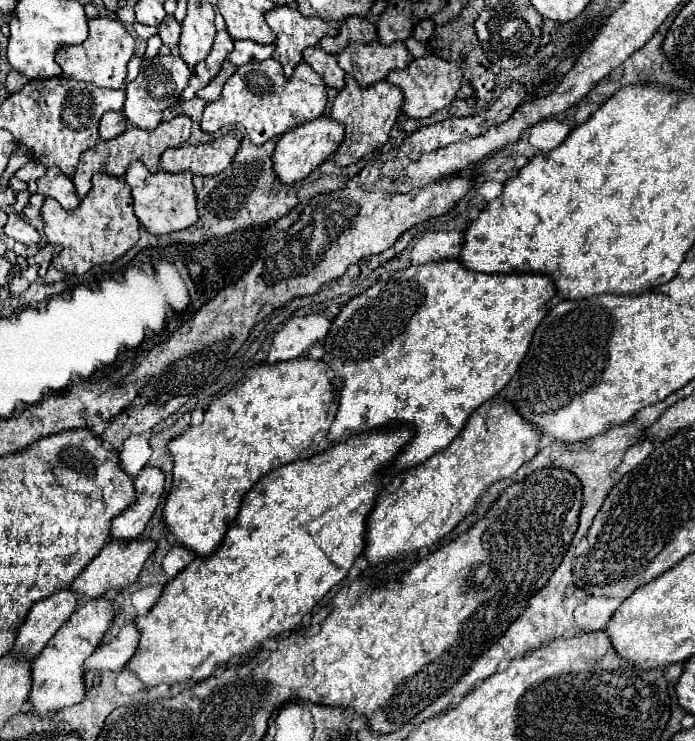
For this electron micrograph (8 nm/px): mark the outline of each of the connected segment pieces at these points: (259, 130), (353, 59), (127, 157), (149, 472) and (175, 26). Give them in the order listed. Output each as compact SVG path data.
M265 59L237 67L237 71L225 81L221 97L213 103L207 103L201 119L201 129L205 133L215 133L225 125L243 125L251 141L255 145L261 145L307 121L317 119L323 113L325 103L325 83L307 63L299 63L295 67L295 73L285 79L279 61Z
M373 41L367 45L347 45L347 49L337 55L337 61L341 69L357 81L357 85L369 87L383 81L391 69L407 67L411 55L401 41L393 45L379 45Z
M179 115L179 117L173 117L171 121L163 121L155 131L141 131L137 127L131 127L131 129L123 131L121 135L117 135L115 139L99 141L95 147L87 149L81 155L79 167L77 167L75 175L73 175L75 193L79 197L87 195L89 189L91 189L91 177L95 173L107 173L107 175L113 175L113 177L123 177L131 161L141 161L149 169L149 173L157 173L161 153L165 149L169 149L169 147L179 147L183 141L187 141L189 131L191 131L191 119L187 115Z
M145 467L139 471L139 475L135 477L137 499L133 505L129 505L111 521L111 541L113 539L131 541L145 531L153 511L159 505L163 485L165 485L165 475L159 469Z
M167 15L157 29L159 29L159 37L163 39L163 43L165 43L167 47L175 47L175 45L177 45L179 35L181 35L181 27L179 27L179 23L175 21L175 17L169 17L169 15Z

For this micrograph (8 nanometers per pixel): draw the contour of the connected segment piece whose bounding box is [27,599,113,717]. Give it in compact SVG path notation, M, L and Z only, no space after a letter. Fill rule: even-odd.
M87 601L87 605L79 605L67 623L63 623L57 633L49 639L45 649L33 659L31 663L31 691L29 691L29 703L31 713L35 717L47 717L49 713L55 713L63 707L71 707L83 699L85 683L83 683L83 661L97 649L101 637L109 629L109 623L113 619L111 601Z

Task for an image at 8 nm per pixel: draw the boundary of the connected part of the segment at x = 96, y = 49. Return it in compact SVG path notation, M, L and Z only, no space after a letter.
M97 17L89 19L89 37L79 45L67 45L59 49L55 53L55 61L63 69L63 77L95 83L97 87L121 89L127 79L127 63L131 61L133 51L135 51L135 39L117 19Z

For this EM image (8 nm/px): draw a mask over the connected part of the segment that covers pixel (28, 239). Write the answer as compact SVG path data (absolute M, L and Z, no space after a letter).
M13 211L9 213L7 225L5 225L5 235L19 241L19 243L25 243L25 245L37 245L39 243L37 229L27 219L23 219L21 215L17 215Z

